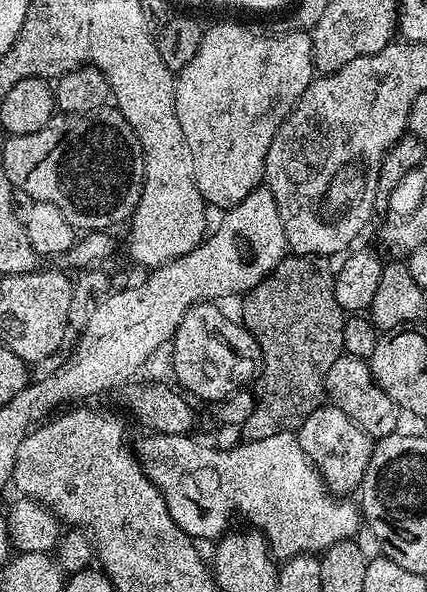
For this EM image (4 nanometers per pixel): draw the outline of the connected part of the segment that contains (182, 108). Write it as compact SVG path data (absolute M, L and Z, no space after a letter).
M219 22L216 26L208 25L204 29L201 48L197 48L197 56L193 56L193 60L189 60L189 64L185 64L185 68L178 71L175 79L175 107L181 132L185 132L185 140L195 157L195 183L208 207L220 206L220 211L226 212L231 207L241 204L241 200L245 200L249 192L260 189L265 178L269 148L284 120L291 115L299 102L299 97L305 92L305 88L309 88L311 79L316 77L316 74L315 61L311 58L311 35L306 29L291 30L288 34L258 34L257 31L250 30L247 26L238 26L235 22Z

